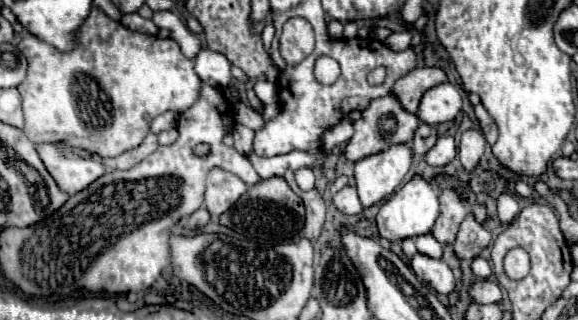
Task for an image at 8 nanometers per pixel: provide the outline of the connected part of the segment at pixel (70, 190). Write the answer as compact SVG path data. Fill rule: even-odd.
M39 145L39 155L47 167L47 171L51 173L51 177L55 179L55 183L59 185L61 191L65 191L67 195L75 195L79 191L83 191L85 187L89 187L93 181L97 181L107 167L91 157L79 157L79 155L71 155L71 151L59 151L53 145Z

